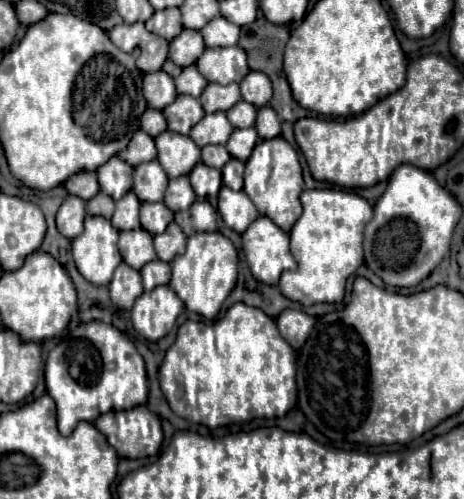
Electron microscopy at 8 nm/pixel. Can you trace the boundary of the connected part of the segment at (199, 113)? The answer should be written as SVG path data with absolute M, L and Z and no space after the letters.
M177 96L177 100L163 110L163 114L167 118L169 130L177 134L189 134L191 126L205 116L199 100L191 96Z

